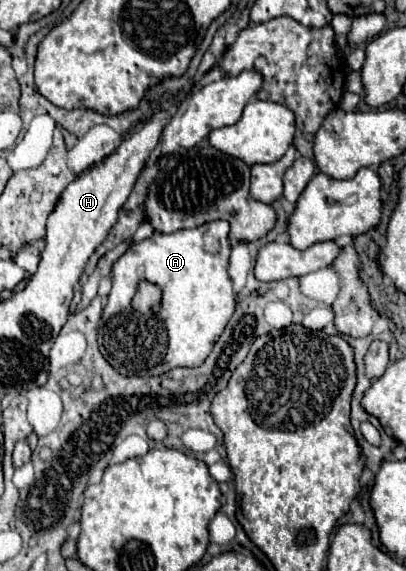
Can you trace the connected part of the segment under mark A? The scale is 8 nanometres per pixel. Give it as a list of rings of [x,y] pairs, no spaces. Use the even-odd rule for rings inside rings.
[[[224,220],[206,222],[192,230],[172,234],[154,232],[130,248],[112,266],[112,290],[108,294],[98,344],[108,364],[122,376],[160,376],[178,367],[198,367],[210,354],[214,342],[224,332],[236,308],[236,292],[228,278],[228,242],[230,226]],[[142,280],[162,290],[160,310],[156,318],[122,318],[122,310],[130,308],[136,288]],[[162,328],[168,328],[168,344],[164,348]]]

